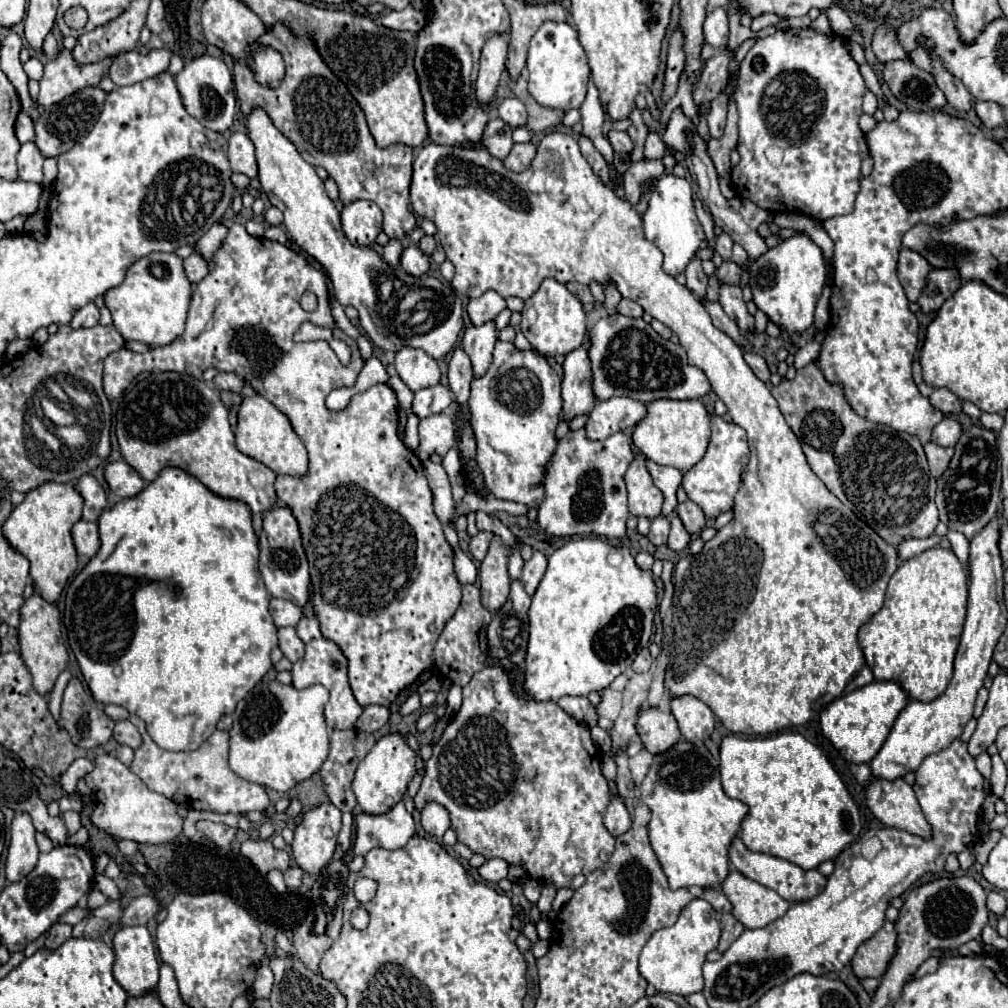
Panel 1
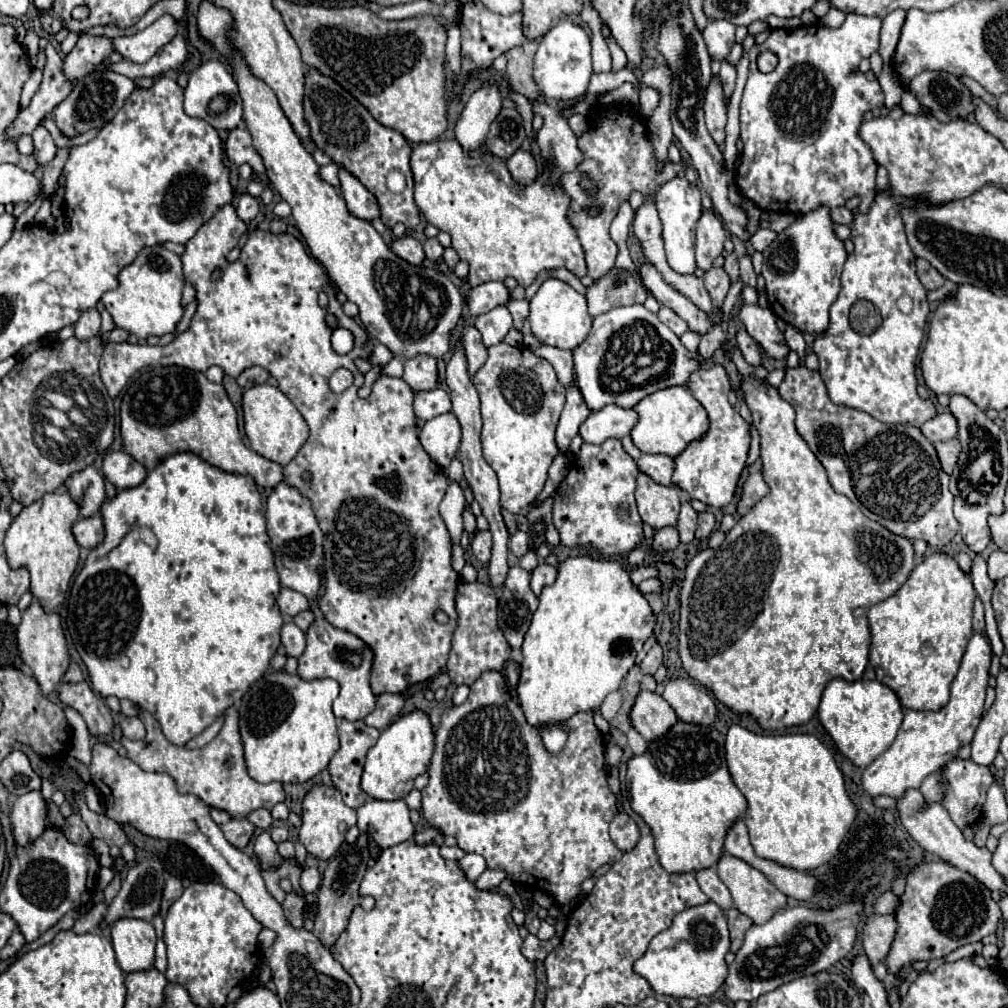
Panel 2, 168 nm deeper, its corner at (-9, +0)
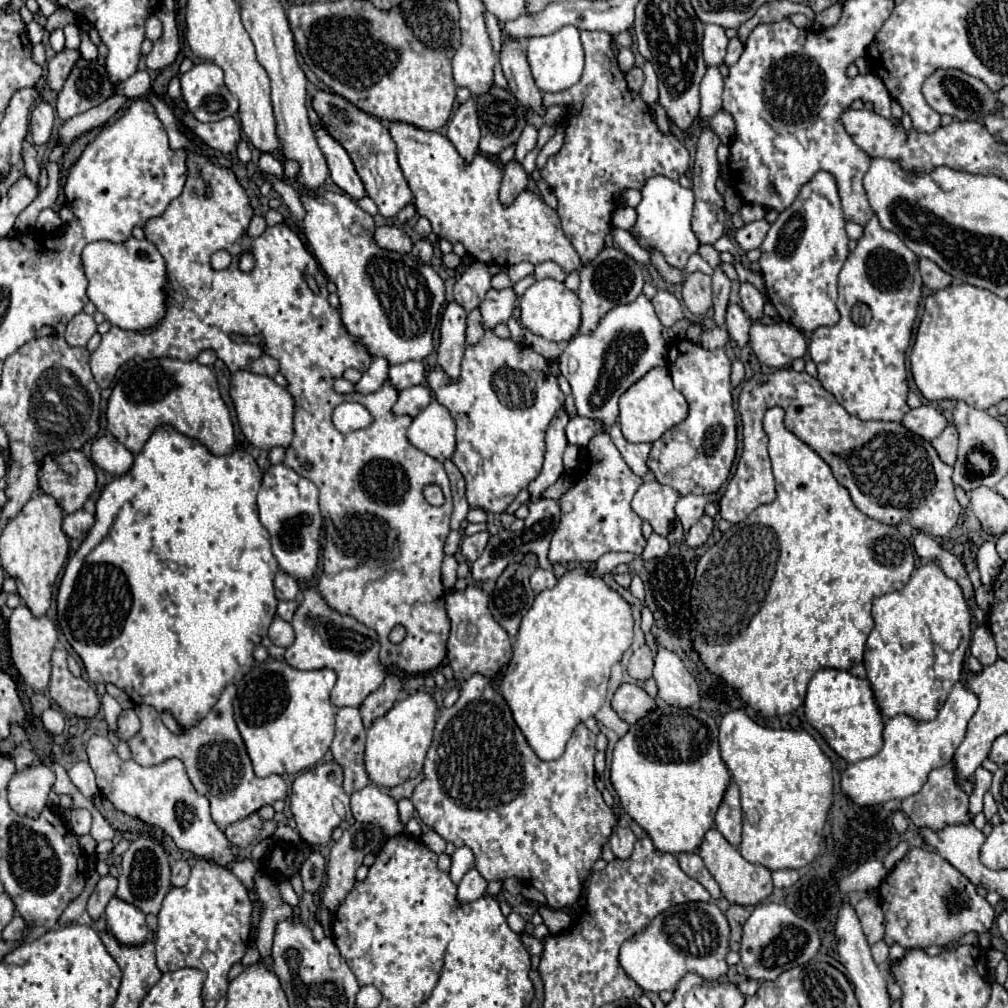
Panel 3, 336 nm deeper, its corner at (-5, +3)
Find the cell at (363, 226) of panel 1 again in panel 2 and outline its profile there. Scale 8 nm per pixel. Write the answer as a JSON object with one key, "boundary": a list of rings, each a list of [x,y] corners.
{"boundary":[[[338,165],[338,177],[340,177],[342,197],[344,197],[352,215],[366,219],[366,221],[372,221],[374,217],[380,215],[380,207],[378,207],[376,197],[342,165]]]}

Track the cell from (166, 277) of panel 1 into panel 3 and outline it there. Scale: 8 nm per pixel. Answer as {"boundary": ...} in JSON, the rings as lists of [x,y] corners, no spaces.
{"boundary":[[[130,238],[124,244],[106,240],[92,242],[82,252],[88,284],[88,298],[108,318],[112,326],[122,330],[152,328],[166,316],[166,262],[150,240]]]}

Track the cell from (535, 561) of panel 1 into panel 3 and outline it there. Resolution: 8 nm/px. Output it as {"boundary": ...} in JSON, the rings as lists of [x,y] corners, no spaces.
{"boundary":[[[536,568],[534,574],[530,576],[530,586],[532,590],[538,594],[542,590],[548,590],[548,588],[554,588],[556,586],[556,576],[550,572],[550,570],[544,570],[544,568]]]}

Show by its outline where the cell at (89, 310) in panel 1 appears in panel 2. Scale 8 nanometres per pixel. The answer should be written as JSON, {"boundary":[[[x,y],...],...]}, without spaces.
{"boundary":[[[88,309],[80,315],[78,323],[74,325],[74,337],[86,341],[100,333],[100,313],[96,309]]]}

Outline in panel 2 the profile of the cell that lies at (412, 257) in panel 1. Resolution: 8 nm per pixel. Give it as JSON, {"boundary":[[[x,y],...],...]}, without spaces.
{"boundary":[[[408,235],[398,237],[398,239],[392,241],[390,249],[392,249],[398,257],[406,259],[408,263],[422,263],[422,261],[424,261],[422,243],[420,243],[418,239],[414,239],[414,237],[408,237]]]}

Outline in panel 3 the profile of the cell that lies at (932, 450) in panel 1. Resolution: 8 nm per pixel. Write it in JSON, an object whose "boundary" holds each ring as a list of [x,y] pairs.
{"boundary":[[[948,426],[938,438],[932,440],[934,450],[938,452],[940,460],[948,466],[954,466],[956,462],[956,448],[958,448],[958,432],[954,426]]]}

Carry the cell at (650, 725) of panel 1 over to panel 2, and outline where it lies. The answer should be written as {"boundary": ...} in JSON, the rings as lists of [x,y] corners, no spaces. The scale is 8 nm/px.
{"boundary":[[[640,691],[636,695],[634,707],[630,709],[632,727],[646,741],[658,739],[658,735],[662,735],[662,731],[666,731],[666,727],[670,727],[674,719],[678,719],[674,715],[674,709],[658,693],[652,691]]]}

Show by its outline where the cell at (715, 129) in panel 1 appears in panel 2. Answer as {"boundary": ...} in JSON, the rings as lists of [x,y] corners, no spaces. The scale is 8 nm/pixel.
{"boundary":[[[724,59],[722,61],[722,67],[720,67],[720,81],[722,81],[722,87],[724,87],[724,97],[730,99],[732,91],[734,91],[734,85],[736,85],[736,67]]]}

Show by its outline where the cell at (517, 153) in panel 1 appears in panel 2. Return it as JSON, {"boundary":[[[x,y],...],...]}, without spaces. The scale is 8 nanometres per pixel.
{"boundary":[[[518,149],[508,161],[508,171],[512,175],[512,179],[518,183],[518,185],[530,185],[534,179],[536,179],[536,173],[538,173],[538,165],[536,165],[536,159],[532,153],[528,151],[522,151]]]}

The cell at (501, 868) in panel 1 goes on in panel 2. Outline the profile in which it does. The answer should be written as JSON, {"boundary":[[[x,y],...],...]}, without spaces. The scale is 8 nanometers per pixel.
{"boundary":[[[486,869],[476,881],[474,881],[474,887],[480,889],[480,891],[492,891],[500,885],[500,881],[506,879],[506,873],[504,871],[490,871]]]}

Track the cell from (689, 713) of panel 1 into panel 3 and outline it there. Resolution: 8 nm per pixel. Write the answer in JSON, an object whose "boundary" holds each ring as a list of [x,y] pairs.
{"boundary":[[[658,648],[654,678],[658,684],[658,696],[670,706],[690,708],[700,702],[696,680],[674,652]]]}

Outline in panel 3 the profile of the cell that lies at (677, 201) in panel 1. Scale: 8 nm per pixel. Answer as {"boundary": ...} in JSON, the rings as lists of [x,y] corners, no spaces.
{"boundary":[[[666,176],[650,178],[642,188],[642,202],[638,204],[638,222],[634,226],[638,242],[642,248],[656,248],[664,254],[666,262],[674,268],[684,268],[688,258],[698,252],[696,244],[700,246],[698,238],[690,228],[692,220],[692,206],[694,206],[694,192],[692,188],[680,186],[676,180]]]}

